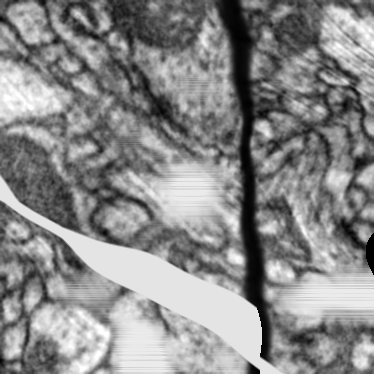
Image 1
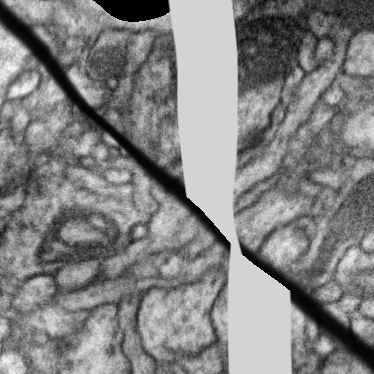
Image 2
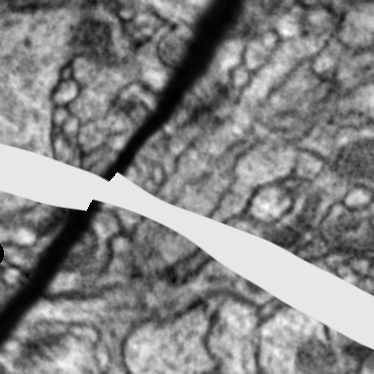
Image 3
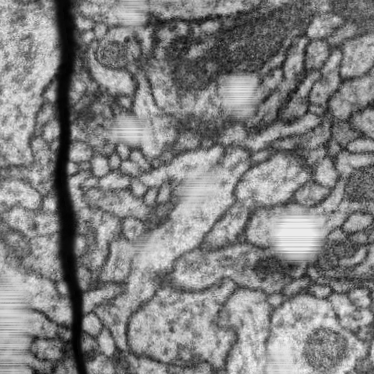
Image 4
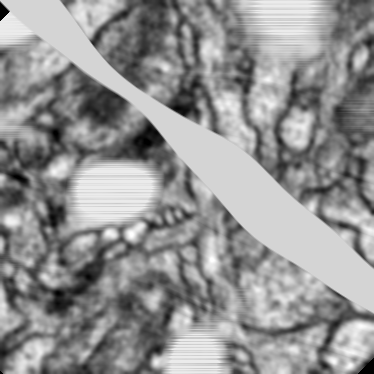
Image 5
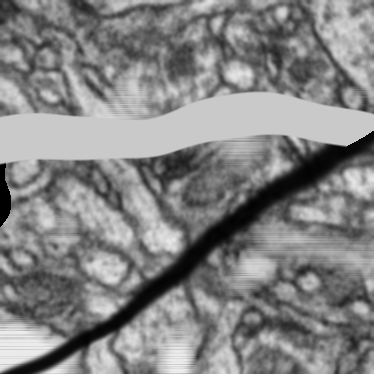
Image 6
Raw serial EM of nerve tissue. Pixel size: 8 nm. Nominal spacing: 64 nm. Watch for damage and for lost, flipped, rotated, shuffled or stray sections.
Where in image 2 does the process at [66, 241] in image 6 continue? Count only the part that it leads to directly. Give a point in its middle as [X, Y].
[324, 199]

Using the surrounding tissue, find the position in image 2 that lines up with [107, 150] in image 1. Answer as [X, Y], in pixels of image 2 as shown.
[302, 178]

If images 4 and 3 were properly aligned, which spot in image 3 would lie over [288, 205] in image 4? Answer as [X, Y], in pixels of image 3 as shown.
[289, 181]

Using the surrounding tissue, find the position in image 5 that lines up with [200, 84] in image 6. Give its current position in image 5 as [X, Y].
[104, 134]

